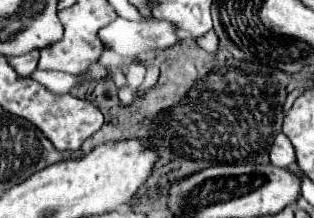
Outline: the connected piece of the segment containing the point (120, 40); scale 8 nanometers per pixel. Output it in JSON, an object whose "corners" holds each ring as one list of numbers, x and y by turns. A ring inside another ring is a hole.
{"corners":[[114,19,114,23,102,27,98,33,108,49,114,49,122,57,140,57,148,51,160,51,180,41,178,27,166,19]]}

